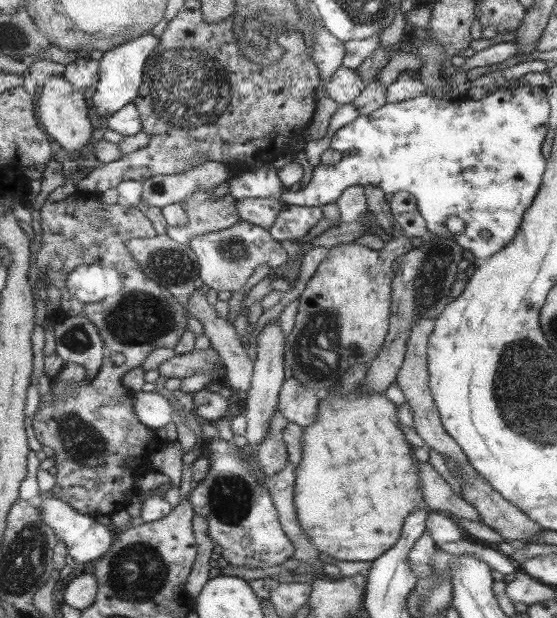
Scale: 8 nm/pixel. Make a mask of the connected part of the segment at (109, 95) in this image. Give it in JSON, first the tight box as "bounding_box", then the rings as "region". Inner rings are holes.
{"bounding_box":[91,33,158,116],"region":[[[147,33],[103,52],[102,58],[97,61],[99,64],[98,82],[91,98],[92,106],[99,116],[111,115],[120,108],[125,107],[127,103],[132,102],[135,95],[138,94],[139,86],[143,82],[142,71],[146,67],[146,60],[154,53],[157,47],[158,38],[151,33]]]}

